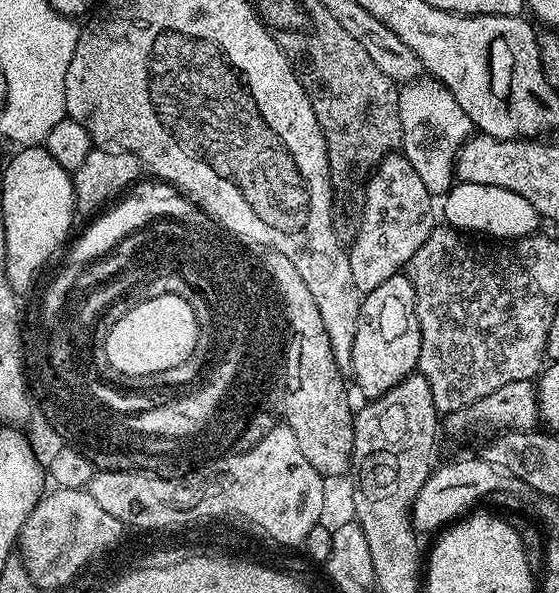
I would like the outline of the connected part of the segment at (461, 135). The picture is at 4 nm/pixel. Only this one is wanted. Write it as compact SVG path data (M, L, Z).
M419 77L405 84L398 92L398 104L402 122L401 154L406 156L412 169L416 169L431 196L445 196L456 182L454 163L458 160L458 150L472 135L468 113L464 113L451 91L433 77Z

